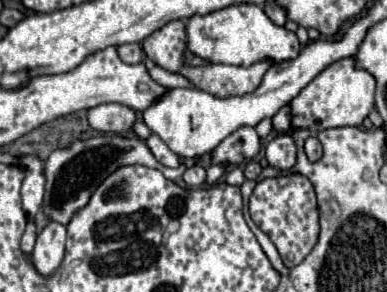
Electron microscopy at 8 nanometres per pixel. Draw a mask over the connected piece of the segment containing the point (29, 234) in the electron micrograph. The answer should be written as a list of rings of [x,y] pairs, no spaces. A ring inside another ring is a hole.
[[[27,222],[25,234],[23,234],[23,238],[21,238],[21,250],[23,250],[25,254],[31,254],[31,252],[33,252],[35,238],[37,238],[37,234],[35,234],[35,224],[33,224],[33,222]]]

